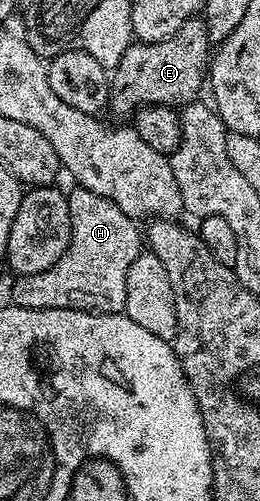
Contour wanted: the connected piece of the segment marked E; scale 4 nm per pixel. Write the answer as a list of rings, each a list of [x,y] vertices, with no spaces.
[[[204,19],[183,22],[171,38],[154,44],[134,42],[123,54],[117,68],[112,69],[108,107],[114,113],[120,108],[137,109],[147,104],[184,106],[194,103],[207,84],[211,45]]]

